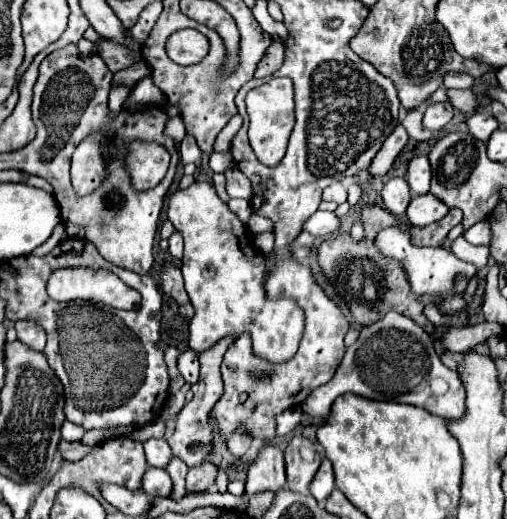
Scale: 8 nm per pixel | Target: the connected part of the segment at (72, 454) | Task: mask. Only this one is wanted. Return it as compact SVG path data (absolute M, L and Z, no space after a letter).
M61 439L61 443L59 443L59 451L61 451L61 455L63 455L65 459L79 459L81 455L87 455L91 449L93 449L93 447L87 447L87 445L83 445L81 441L77 441L77 443L67 443L67 441Z

